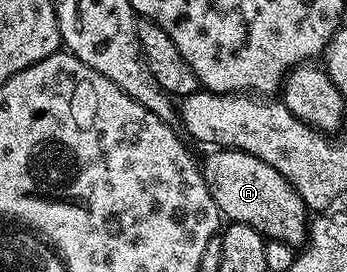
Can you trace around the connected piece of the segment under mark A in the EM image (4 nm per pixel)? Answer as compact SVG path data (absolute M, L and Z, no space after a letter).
M219 148L211 150L201 160L201 171L213 202L217 202L220 217L228 221L253 226L267 240L276 240L286 244L302 246L307 243L309 231L309 209L303 199L261 158L245 154L236 148Z

